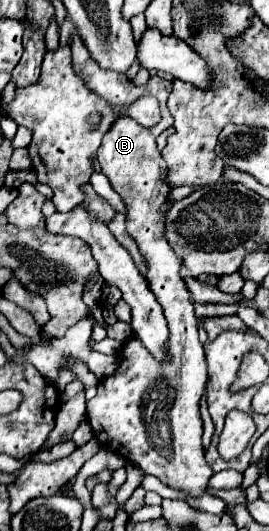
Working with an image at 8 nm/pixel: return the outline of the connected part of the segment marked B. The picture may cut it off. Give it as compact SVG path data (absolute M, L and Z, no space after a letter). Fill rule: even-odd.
M74 34L74 38L70 40L70 48L72 66L74 70L78 70L76 74L94 94L104 98L112 112L118 116L110 130L104 134L96 158L112 188L122 196L128 208L128 234L136 240L140 252L148 260L148 284L162 304L164 316L170 326L170 362L166 362L166 366L158 366L152 354L136 338L130 338L130 344L126 342L118 356L122 370L118 370L118 374L110 378L102 378L102 382L98 384L98 394L88 400L88 422L102 448L110 448L122 454L144 472L158 476L166 486L182 488L190 496L200 498L206 492L208 480L212 476L212 470L204 460L202 420L198 412L200 396L206 388L206 356L204 346L198 340L198 324L190 292L186 290L186 284L180 276L182 260L174 254L164 238L160 208L164 206L170 192L164 182L168 168L156 148L156 142L152 142L172 126L172 114L166 104L166 98L172 92L172 80L154 76L146 86L134 88L134 84L124 74L102 68L90 56L80 34ZM142 96L154 96L160 102L162 118L152 128L140 126L126 114L132 102Z

